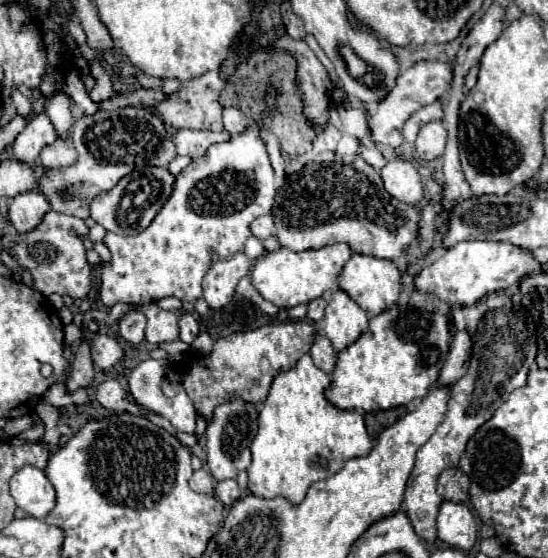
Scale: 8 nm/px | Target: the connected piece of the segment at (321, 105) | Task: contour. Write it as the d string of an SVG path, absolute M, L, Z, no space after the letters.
M286 32L274 40L274 46L296 58L296 88L304 104L304 118L314 130L324 128L328 124L330 96L334 90L326 68L304 40L294 40Z

